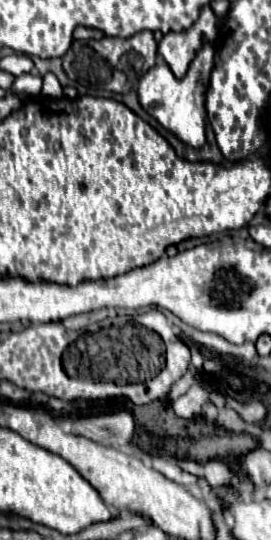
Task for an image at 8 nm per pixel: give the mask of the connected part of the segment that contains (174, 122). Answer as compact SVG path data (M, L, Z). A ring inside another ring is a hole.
M206 44L206 48L200 48L196 58L190 62L190 68L182 80L178 80L166 64L158 64L142 76L138 86L138 98L142 108L156 120L160 126L164 126L168 132L178 136L184 144L192 148L202 148L206 142L204 136L204 100L206 100L206 88L210 80L210 72L214 66L214 44Z

